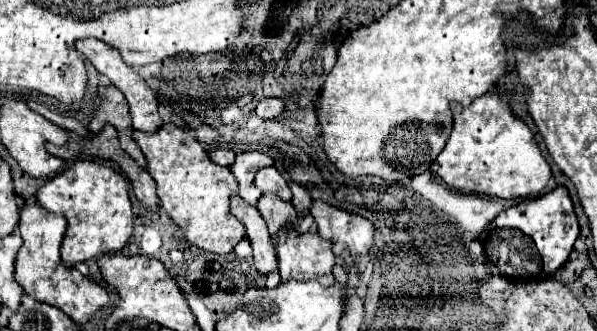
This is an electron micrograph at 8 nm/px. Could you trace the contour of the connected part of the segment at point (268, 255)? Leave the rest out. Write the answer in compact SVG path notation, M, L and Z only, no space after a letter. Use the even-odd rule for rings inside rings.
M235 196L231 200L231 212L247 228L247 238L253 246L253 260L255 260L257 272L261 276L267 276L273 270L277 270L275 246L273 246L273 240L267 232L267 224L263 224L263 218L259 216L259 210L249 206L247 202L243 202L239 196Z

